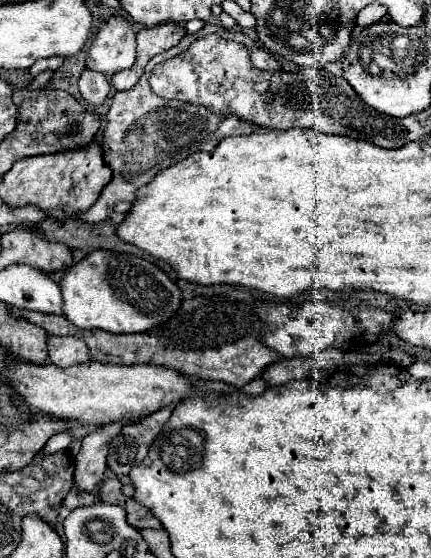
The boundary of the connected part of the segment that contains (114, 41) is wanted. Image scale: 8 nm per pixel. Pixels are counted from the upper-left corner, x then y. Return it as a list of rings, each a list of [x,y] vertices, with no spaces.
[[[109,18],[95,34],[91,48],[87,50],[87,68],[101,74],[115,74],[133,66],[135,62],[135,30],[121,18]]]

